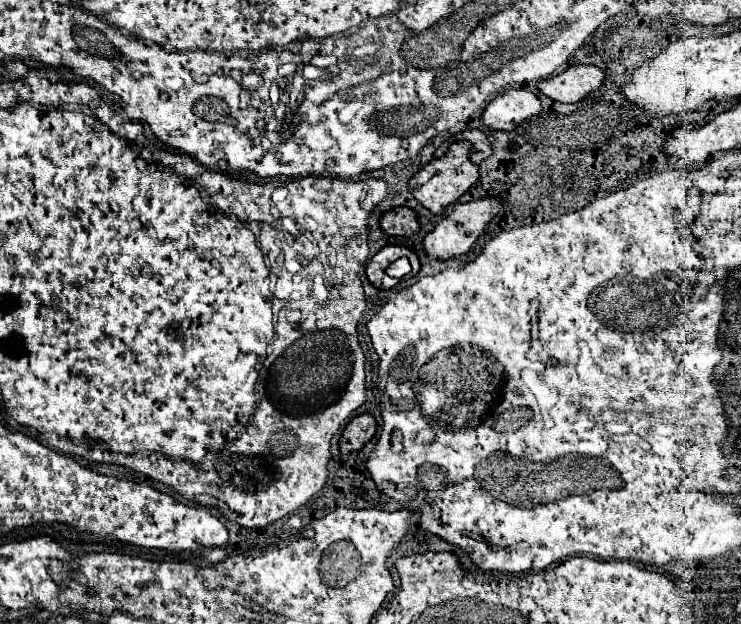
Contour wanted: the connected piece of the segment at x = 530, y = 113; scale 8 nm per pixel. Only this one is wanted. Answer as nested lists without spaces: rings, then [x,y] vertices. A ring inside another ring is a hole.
[[[510,89],[486,105],[484,113],[480,115],[480,123],[488,129],[510,131],[538,113],[540,101],[534,93],[526,89]]]

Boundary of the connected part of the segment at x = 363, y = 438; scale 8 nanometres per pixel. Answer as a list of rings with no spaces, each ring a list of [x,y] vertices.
[[[364,413],[364,415],[356,415],[346,429],[342,431],[340,437],[340,451],[342,453],[352,453],[364,447],[364,443],[368,443],[376,433],[376,421],[372,415]]]

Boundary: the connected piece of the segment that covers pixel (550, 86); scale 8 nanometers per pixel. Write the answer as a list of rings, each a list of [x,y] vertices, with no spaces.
[[[572,65],[560,75],[540,81],[536,87],[542,95],[558,103],[578,103],[604,81],[602,69],[594,65]]]

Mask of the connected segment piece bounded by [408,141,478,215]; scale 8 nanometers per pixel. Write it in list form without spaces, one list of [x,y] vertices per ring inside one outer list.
[[[457,141],[450,145],[448,153],[432,159],[428,165],[424,165],[412,179],[410,179],[410,191],[418,203],[422,203],[430,213],[442,215],[446,213],[446,207],[454,205],[460,195],[464,195],[476,181],[478,181],[478,167],[470,163],[468,153],[472,144],[467,141]]]

